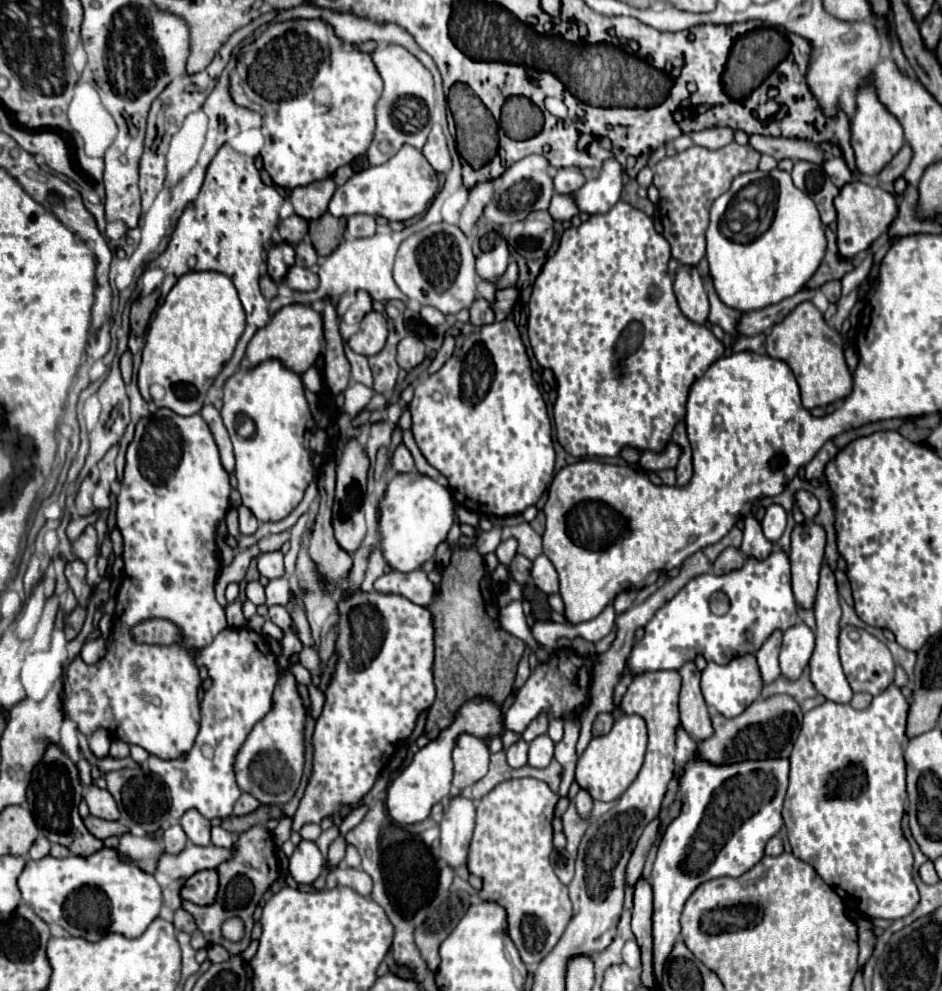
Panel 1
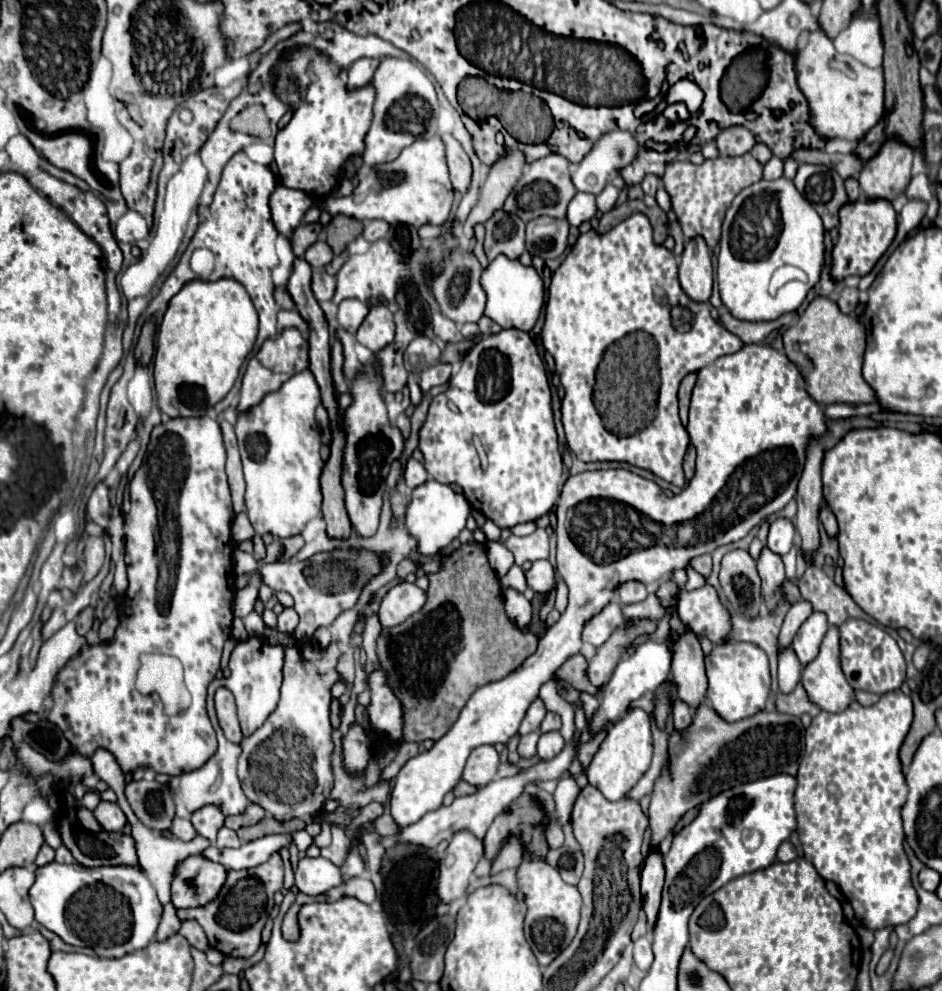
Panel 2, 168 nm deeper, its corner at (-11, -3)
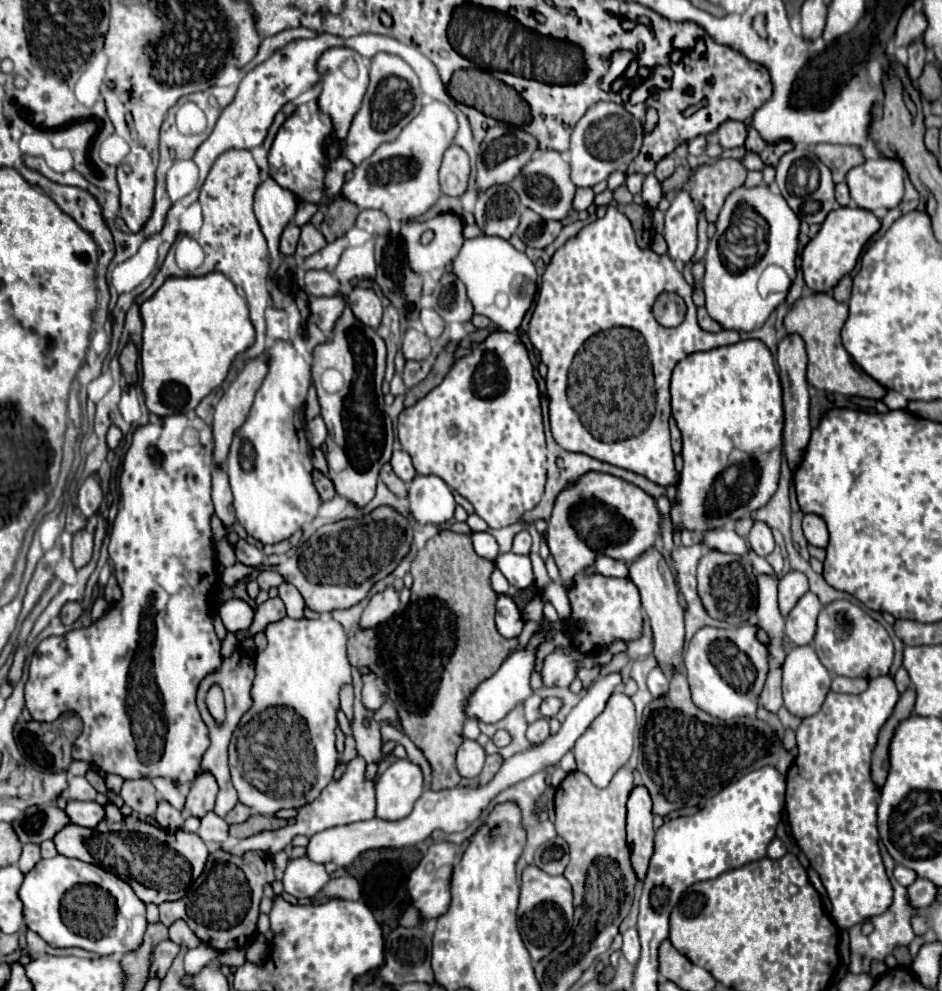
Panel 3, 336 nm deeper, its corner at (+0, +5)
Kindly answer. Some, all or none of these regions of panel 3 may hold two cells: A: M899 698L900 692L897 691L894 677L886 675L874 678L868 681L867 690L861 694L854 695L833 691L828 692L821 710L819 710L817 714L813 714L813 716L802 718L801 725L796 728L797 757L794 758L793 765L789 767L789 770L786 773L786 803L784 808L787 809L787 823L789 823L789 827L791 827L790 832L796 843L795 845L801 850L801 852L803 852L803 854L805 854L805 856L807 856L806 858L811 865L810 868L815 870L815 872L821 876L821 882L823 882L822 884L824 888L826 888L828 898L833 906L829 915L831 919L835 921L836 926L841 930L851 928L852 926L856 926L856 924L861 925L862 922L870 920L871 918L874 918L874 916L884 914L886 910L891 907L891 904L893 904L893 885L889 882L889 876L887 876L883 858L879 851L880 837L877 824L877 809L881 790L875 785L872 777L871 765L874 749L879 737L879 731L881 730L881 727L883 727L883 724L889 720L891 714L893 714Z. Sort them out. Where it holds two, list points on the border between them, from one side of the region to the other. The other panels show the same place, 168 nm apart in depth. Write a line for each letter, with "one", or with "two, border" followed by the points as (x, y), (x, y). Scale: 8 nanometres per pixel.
A: one

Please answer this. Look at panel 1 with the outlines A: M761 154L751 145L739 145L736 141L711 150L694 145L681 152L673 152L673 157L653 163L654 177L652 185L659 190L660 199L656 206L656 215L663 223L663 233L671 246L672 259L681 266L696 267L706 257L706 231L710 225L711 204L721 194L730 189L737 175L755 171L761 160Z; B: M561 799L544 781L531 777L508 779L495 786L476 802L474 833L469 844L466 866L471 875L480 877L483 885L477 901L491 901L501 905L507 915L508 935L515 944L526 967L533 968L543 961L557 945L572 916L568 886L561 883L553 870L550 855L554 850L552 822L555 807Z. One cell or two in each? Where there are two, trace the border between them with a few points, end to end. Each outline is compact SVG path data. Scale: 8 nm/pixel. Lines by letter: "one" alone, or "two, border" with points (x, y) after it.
A: one
B: one

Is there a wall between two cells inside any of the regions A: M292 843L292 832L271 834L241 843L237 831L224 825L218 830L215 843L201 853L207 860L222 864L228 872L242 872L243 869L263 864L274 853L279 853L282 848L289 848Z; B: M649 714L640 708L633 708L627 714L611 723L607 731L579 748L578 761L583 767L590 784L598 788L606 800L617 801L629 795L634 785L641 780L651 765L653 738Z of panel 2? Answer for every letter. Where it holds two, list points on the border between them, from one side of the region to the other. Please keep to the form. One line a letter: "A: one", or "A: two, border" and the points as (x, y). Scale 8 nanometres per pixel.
A: two, border (213, 844), (218, 847), (227, 846), (235, 848), (241, 845)
B: two, border (606, 731), (595, 751), (584, 770)

